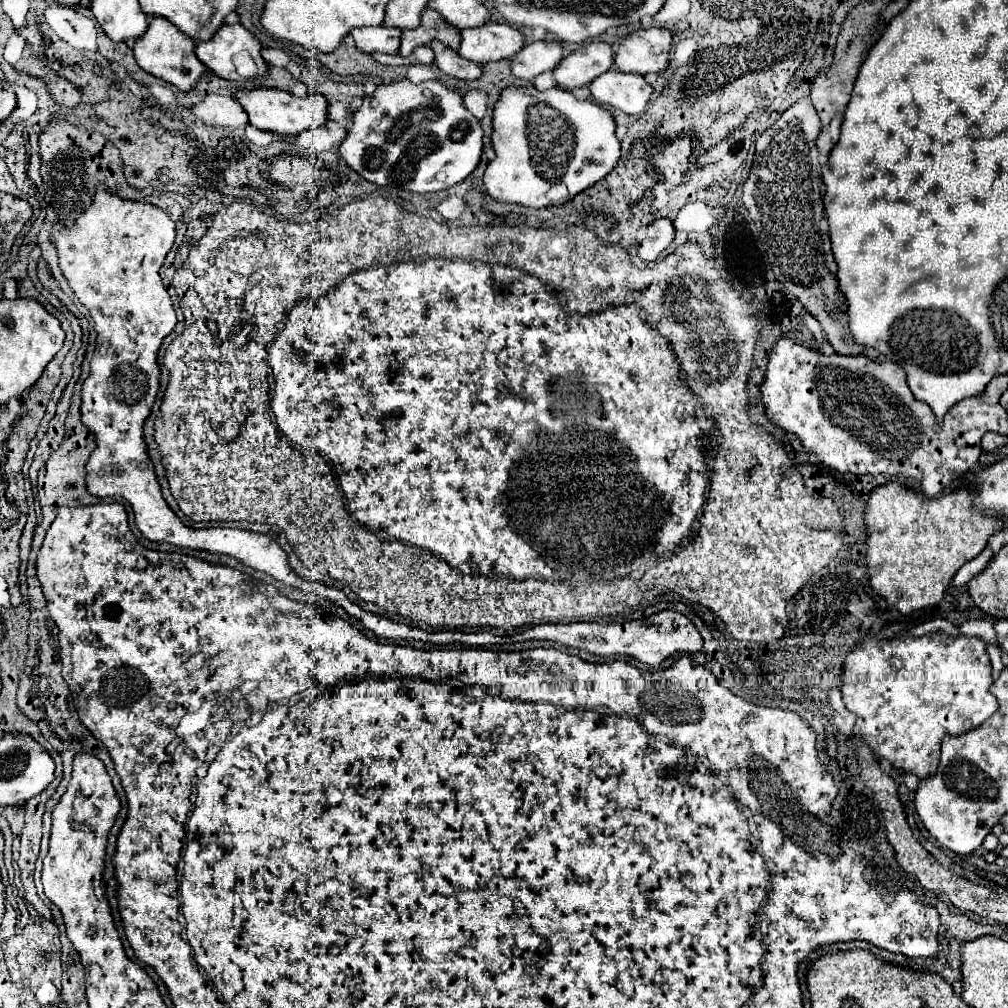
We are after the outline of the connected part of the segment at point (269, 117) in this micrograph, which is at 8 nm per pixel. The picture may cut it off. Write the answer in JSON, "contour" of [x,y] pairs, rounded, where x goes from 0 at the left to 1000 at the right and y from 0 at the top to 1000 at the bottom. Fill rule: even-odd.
{"contour":[[[254,87],[246,91],[236,91],[234,99],[242,105],[250,125],[258,129],[268,129],[280,135],[296,135],[302,129],[323,123],[325,119],[325,99],[319,93],[306,93],[302,97],[296,97],[288,91],[280,91],[272,87]]]}

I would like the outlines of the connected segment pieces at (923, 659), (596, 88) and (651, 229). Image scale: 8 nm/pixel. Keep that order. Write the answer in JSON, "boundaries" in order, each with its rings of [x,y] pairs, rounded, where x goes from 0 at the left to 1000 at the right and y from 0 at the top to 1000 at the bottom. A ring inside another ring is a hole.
{"boundaries":[[[[925,627],[925,629],[919,629],[919,631],[911,631],[911,633],[869,633],[869,631],[859,631],[853,639],[849,639],[849,643],[839,651],[839,655],[835,659],[835,692],[837,692],[839,702],[851,710],[849,720],[847,720],[847,728],[855,730],[871,752],[879,752],[893,766],[905,766],[911,772],[919,772],[919,770],[929,766],[931,752],[933,752],[933,736],[935,736],[937,730],[958,728],[960,724],[970,722],[976,714],[980,714],[990,704],[990,696],[982,688],[982,679],[984,679],[984,665],[982,665],[978,639],[972,633],[964,633],[964,631],[956,631],[956,629],[942,631],[938,627]]],[[[603,69],[585,83],[585,91],[595,105],[635,113],[647,95],[647,85],[635,73]]],[[[657,216],[657,218],[649,218],[643,226],[641,226],[641,236],[635,240],[635,256],[639,260],[649,260],[661,246],[663,242],[669,238],[669,224],[665,218]]]]}

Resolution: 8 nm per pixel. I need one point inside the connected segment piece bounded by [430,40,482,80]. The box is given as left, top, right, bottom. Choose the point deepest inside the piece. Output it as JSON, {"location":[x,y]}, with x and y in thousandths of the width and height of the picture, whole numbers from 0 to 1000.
{"location":[444,61]}

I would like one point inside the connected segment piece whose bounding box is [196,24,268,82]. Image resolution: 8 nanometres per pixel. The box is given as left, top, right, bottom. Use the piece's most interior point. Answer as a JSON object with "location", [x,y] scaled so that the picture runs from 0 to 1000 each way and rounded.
{"location":[215,54]}

